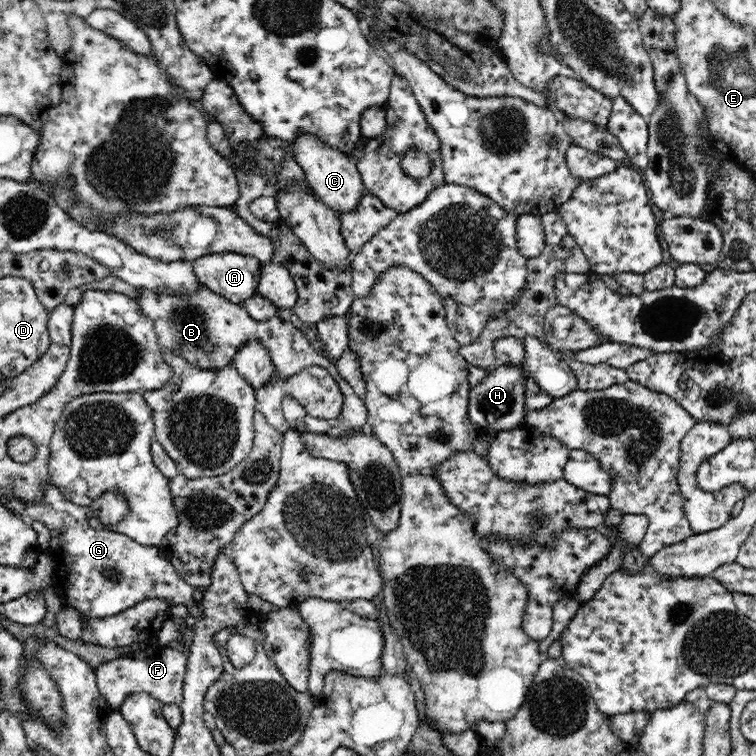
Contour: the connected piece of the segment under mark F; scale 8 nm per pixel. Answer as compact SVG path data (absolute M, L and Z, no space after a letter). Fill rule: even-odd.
M148 646L134 656L123 656L95 669L98 690L112 709L119 710L125 698L132 693L148 693L163 705L179 705L183 699L183 680L188 658L179 649Z

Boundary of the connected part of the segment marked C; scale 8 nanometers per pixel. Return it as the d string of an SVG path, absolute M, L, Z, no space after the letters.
M314 134L298 135L292 143L292 149L294 149L294 159L306 175L306 184L310 185L310 189L318 199L338 214L355 211L360 197L367 190L357 166L349 156L336 148L326 146Z

